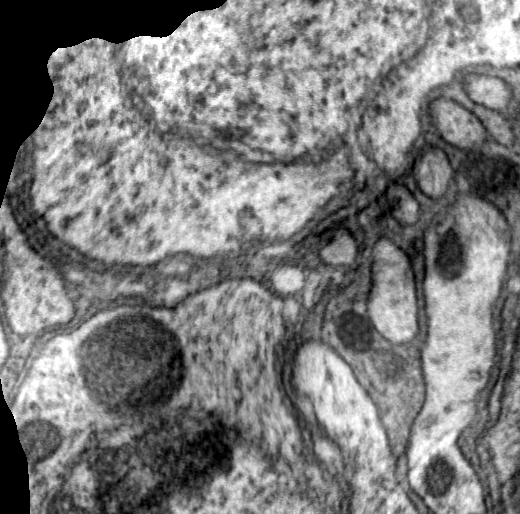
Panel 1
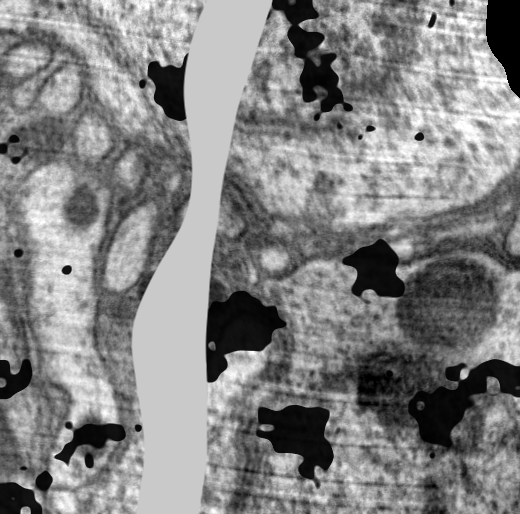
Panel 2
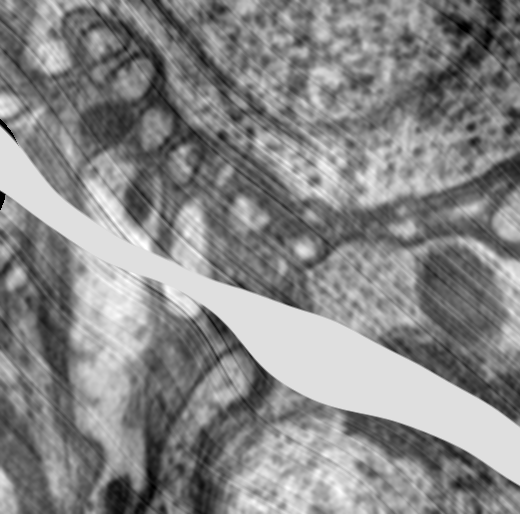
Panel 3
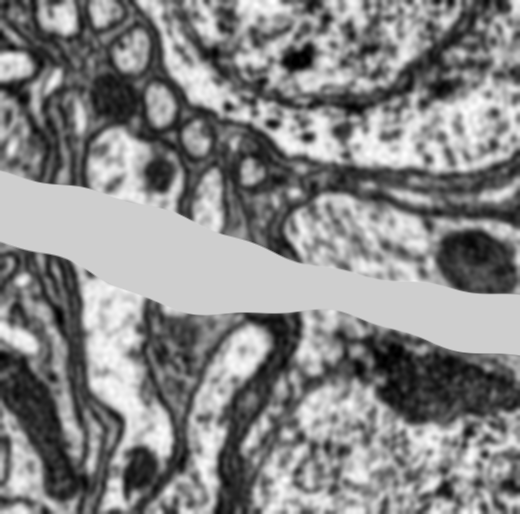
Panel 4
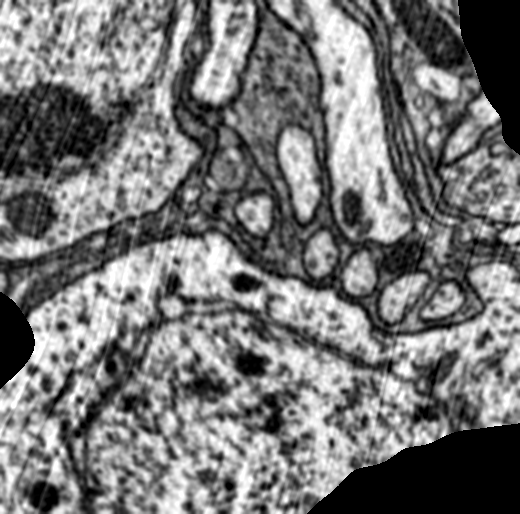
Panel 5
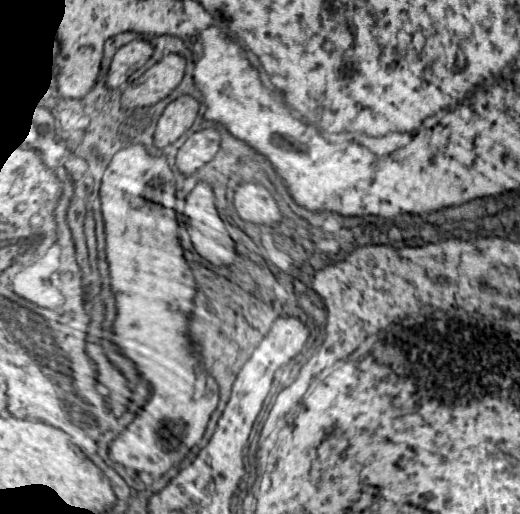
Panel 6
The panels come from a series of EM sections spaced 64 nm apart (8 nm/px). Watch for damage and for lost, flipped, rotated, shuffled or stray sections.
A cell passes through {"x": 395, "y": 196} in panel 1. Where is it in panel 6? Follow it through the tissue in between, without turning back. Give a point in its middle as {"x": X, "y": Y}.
{"x": 197, "y": 151}

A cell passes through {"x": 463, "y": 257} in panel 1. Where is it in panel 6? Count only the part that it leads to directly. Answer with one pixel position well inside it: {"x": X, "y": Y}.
{"x": 139, "y": 199}

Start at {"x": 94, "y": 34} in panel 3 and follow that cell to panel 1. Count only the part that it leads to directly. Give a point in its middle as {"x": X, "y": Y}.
{"x": 483, "y": 89}

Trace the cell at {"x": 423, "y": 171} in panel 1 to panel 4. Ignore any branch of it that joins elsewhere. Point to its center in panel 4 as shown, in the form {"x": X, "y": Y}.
{"x": 161, "y": 105}

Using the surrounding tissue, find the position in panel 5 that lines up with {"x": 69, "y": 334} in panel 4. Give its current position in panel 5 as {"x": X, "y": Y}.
{"x": 388, "y": 89}

